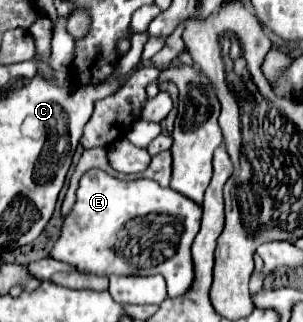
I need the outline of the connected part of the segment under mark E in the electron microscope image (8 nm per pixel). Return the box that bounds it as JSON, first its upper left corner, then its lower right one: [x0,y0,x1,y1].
[49,170,201,298]

